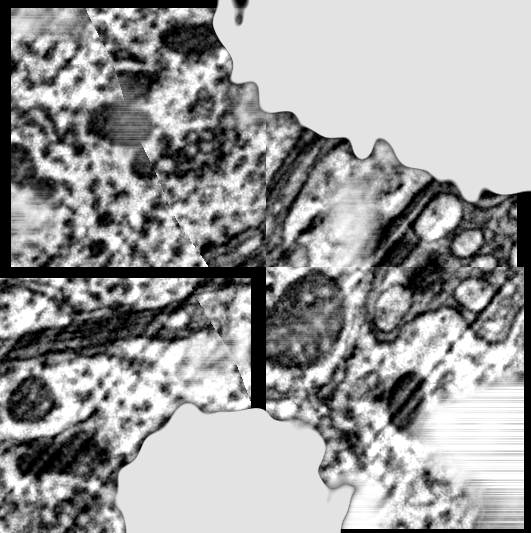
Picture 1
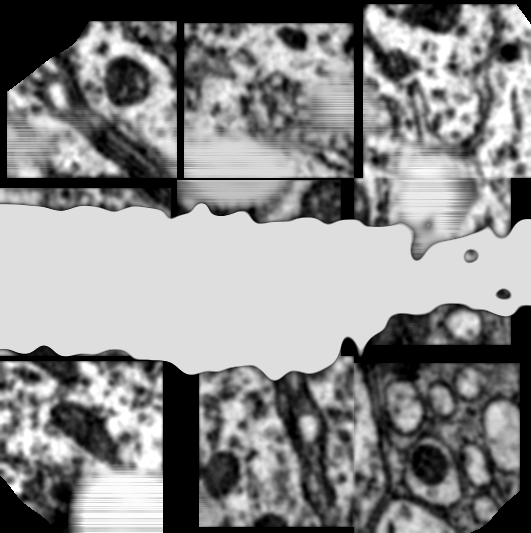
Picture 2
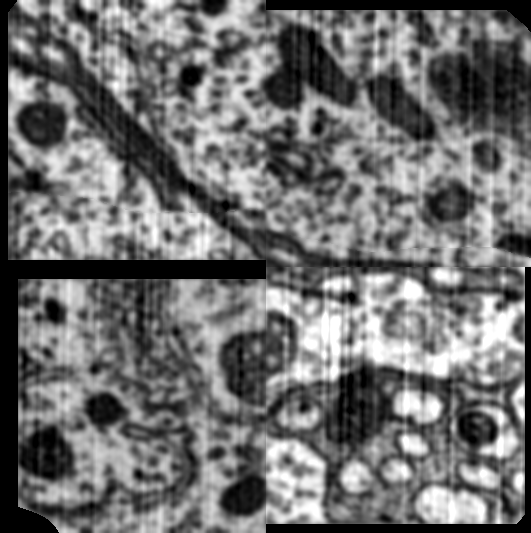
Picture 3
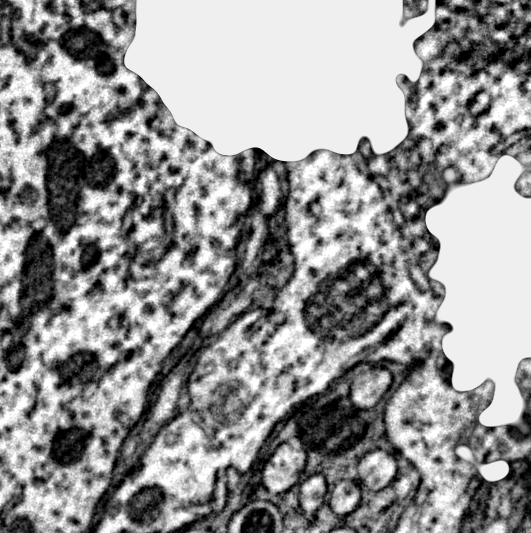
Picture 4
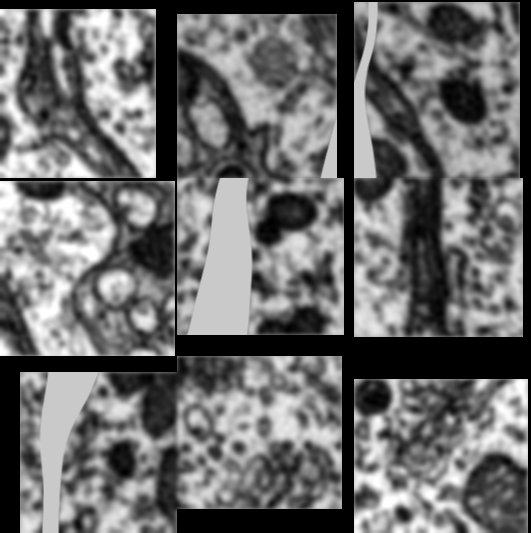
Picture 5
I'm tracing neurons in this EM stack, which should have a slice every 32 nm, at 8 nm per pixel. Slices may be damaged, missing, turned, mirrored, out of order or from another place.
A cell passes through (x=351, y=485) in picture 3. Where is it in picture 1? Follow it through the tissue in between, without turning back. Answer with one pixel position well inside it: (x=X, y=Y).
(x=475, y=293)

